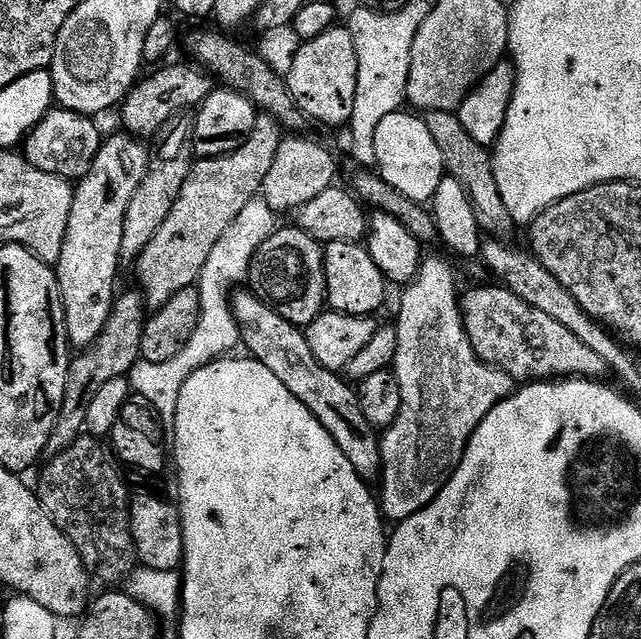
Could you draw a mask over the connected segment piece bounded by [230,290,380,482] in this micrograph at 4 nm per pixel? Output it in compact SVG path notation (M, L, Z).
M251 290L233 291L230 303L240 331L240 344L248 347L247 355L262 366L266 366L266 370L270 370L270 374L274 374L274 378L278 378L278 382L282 382L282 386L286 386L286 390L290 390L290 394L294 394L294 398L298 398L298 402L302 402L302 406L306 406L306 410L310 410L310 414L314 414L314 418L318 418L318 422L322 422L322 426L330 434L330 438L334 438L334 442L338 442L338 450L342 450L342 454L346 454L350 466L354 466L354 470L364 481L375 481L380 474L378 432L377 429L370 426L370 422L366 422L366 414L362 414L357 389L339 371L322 366L322 362L318 362L318 358L314 358L314 350L310 350L310 342L305 329L297 328L295 324L286 322L286 318L282 318L282 314L270 310L270 306L266 306L266 302L258 299Z

